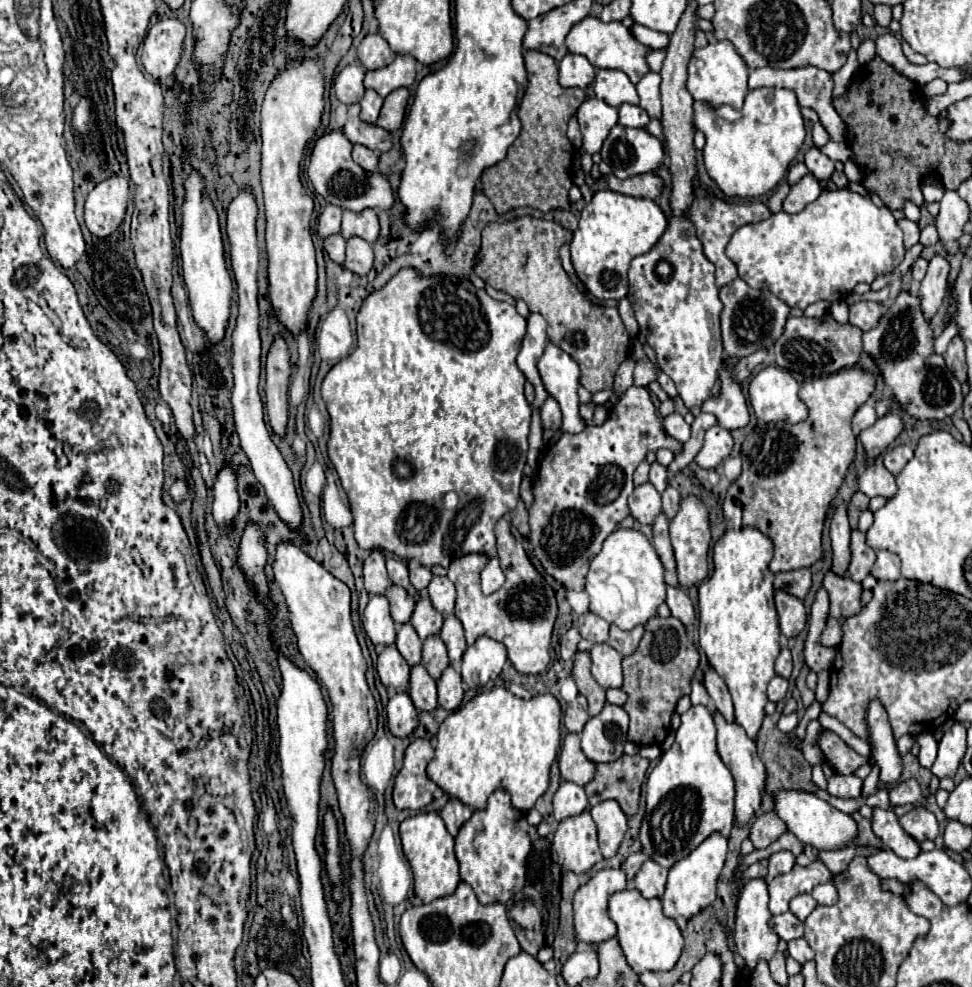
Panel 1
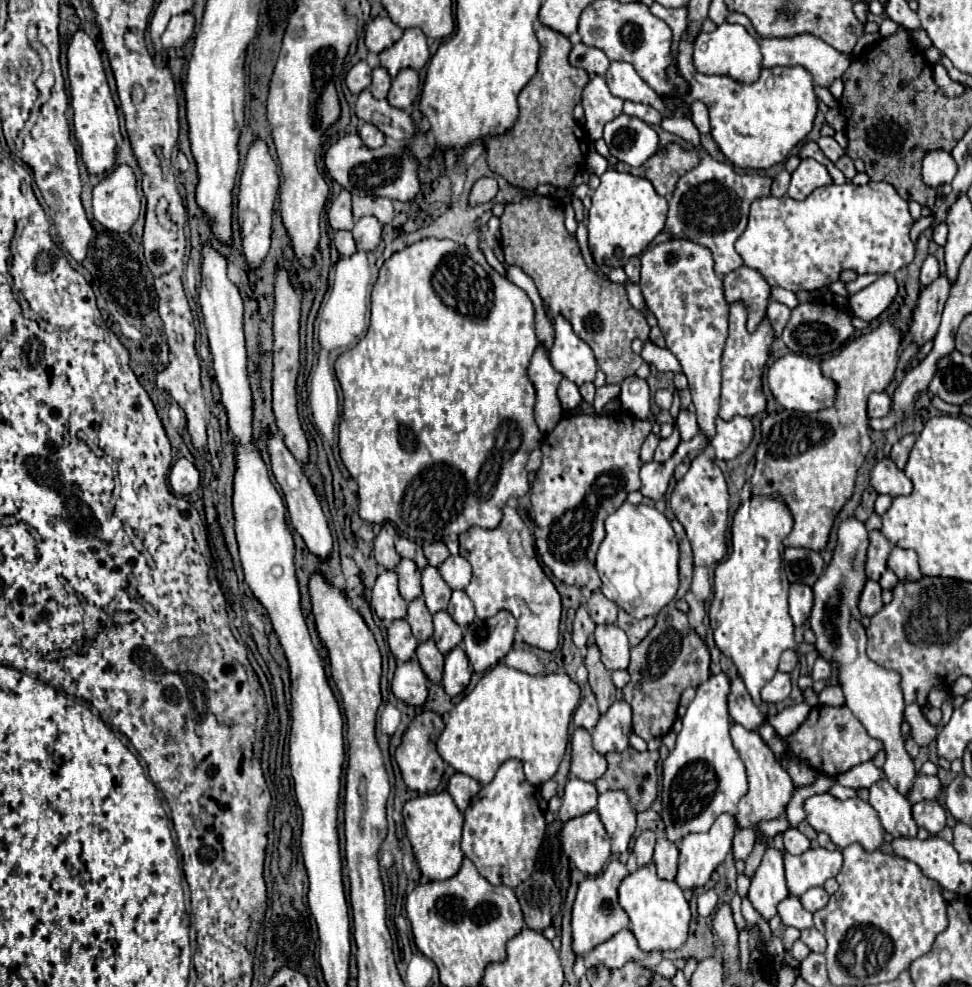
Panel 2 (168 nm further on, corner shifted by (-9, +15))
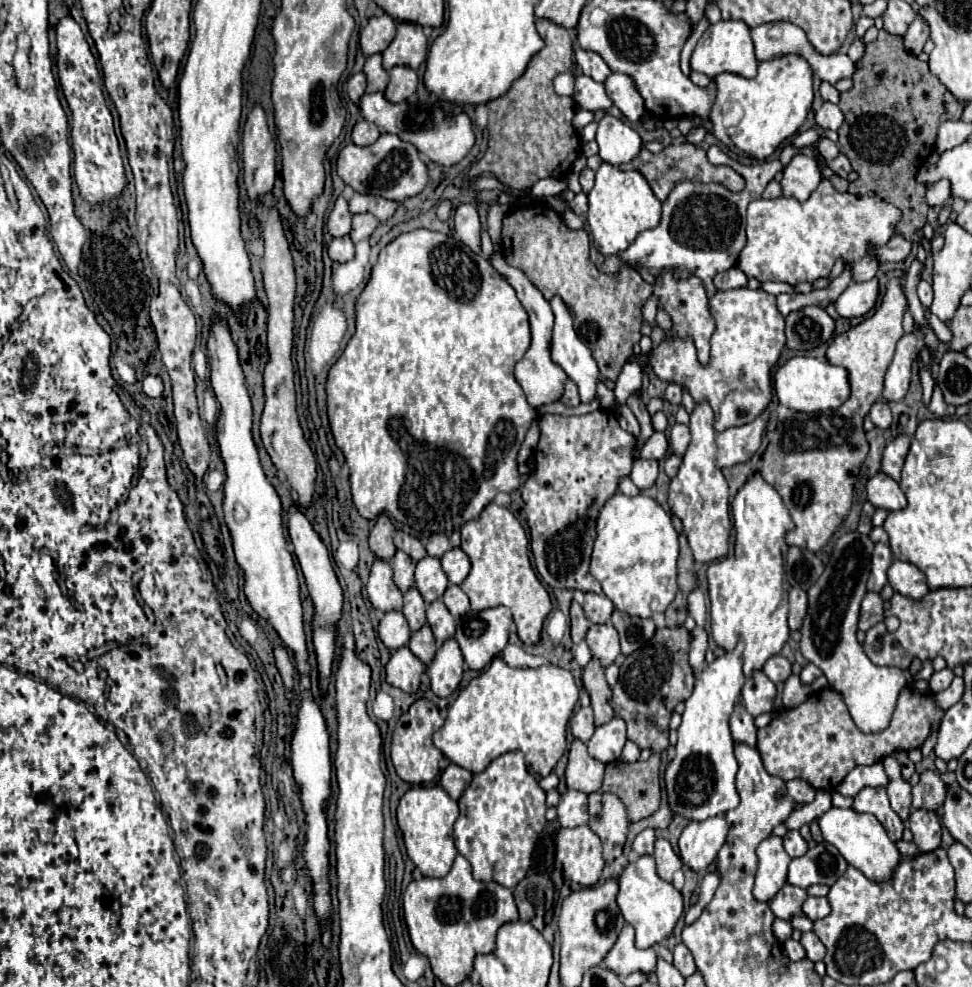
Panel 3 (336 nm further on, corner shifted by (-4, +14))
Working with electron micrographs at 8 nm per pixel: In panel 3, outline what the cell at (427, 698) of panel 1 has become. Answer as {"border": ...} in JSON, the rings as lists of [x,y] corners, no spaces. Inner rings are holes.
{"border":[[[425,624],[423,628],[419,628],[417,632],[411,634],[411,640],[407,644],[411,648],[411,652],[423,662],[423,664],[429,664],[431,658],[435,656],[435,638],[433,638],[433,632],[429,628],[429,624]]]}

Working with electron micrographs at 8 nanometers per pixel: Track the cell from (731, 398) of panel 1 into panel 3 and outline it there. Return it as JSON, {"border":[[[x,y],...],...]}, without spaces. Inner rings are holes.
{"border":[[[735,288],[717,292],[709,300],[707,308],[715,318],[715,332],[709,342],[711,356],[707,366],[699,364],[693,340],[679,336],[669,336],[649,354],[641,354],[639,366],[651,366],[659,380],[687,388],[695,404],[709,402],[715,414],[715,430],[723,432],[731,426],[753,422],[771,402],[771,372],[785,348],[785,318],[777,310],[775,296],[761,288]]]}

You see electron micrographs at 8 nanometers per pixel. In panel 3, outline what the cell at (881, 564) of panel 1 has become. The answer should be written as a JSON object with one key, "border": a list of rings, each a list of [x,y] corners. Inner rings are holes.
{"border":[[[895,560],[887,572],[889,576],[889,584],[895,592],[911,598],[911,600],[921,600],[927,592],[929,592],[929,586],[927,586],[927,578],[925,574],[909,564],[909,562],[901,562],[901,560]]]}

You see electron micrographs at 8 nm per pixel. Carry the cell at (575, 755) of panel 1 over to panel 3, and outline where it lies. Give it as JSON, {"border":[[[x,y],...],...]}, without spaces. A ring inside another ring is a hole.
{"border":[[[573,740],[568,750],[568,763],[565,778],[567,788],[579,790],[583,794],[597,792],[603,782],[605,764],[587,754],[587,746],[579,740]]]}

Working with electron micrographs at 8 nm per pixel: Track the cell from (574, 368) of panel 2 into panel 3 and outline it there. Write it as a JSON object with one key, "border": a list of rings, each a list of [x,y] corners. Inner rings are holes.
{"border":[[[559,296],[551,298],[555,314],[555,328],[551,340],[551,358],[565,370],[565,374],[579,386],[581,402],[589,404],[597,398],[599,368],[591,356],[591,350],[577,338],[573,328],[573,316]]]}

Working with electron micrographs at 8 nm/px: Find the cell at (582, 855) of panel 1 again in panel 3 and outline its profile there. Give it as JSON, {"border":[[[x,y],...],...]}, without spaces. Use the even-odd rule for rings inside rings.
{"border":[[[589,826],[561,828],[557,832],[555,858],[563,866],[563,874],[579,886],[595,886],[603,872],[601,840]]]}

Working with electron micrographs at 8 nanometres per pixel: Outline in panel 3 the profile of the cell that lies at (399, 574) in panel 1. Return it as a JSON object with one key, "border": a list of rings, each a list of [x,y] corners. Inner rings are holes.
{"border":[[[401,530],[395,534],[395,546],[397,546],[399,550],[407,552],[415,562],[421,560],[423,556],[427,556],[425,546],[421,544],[421,540],[415,538],[415,536],[411,536],[411,534],[405,534],[405,532],[401,532]]]}

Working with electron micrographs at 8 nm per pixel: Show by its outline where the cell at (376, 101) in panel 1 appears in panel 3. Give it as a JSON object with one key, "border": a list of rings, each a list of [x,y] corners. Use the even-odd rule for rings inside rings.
{"border":[[[381,54],[369,56],[367,62],[365,62],[363,72],[367,76],[367,92],[383,92],[385,90],[389,74],[381,66]]]}

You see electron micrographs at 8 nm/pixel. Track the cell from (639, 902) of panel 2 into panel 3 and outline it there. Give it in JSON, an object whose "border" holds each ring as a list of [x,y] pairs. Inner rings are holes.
{"border":[[[639,856],[639,860],[629,862],[619,876],[619,894],[617,904],[627,924],[635,928],[635,946],[651,948],[671,936],[679,916],[683,914],[683,898],[681,892],[675,890],[671,882],[659,878],[653,856]]]}

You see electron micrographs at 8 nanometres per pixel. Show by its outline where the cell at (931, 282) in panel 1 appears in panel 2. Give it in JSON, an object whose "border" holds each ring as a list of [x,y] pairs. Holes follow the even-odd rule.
{"border":[[[940,275],[920,293],[918,307],[914,311],[914,323],[912,323],[912,339],[918,345],[922,345],[924,341],[936,335],[940,325],[940,315],[948,299],[948,291],[950,291],[950,281],[946,275]]]}

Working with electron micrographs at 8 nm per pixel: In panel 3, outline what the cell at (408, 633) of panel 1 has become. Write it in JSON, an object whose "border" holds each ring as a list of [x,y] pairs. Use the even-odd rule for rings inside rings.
{"border":[[[409,588],[405,594],[403,594],[403,614],[411,626],[411,632],[419,630],[427,620],[425,620],[425,602],[423,602],[423,596],[419,594],[417,588]]]}

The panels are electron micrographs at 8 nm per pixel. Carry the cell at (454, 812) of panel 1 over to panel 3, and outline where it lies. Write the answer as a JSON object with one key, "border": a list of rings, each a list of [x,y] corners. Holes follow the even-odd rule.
{"border":[[[449,764],[443,774],[441,774],[441,786],[445,788],[445,792],[453,798],[453,800],[459,800],[459,796],[463,794],[463,790],[469,786],[473,774],[457,764]]]}

